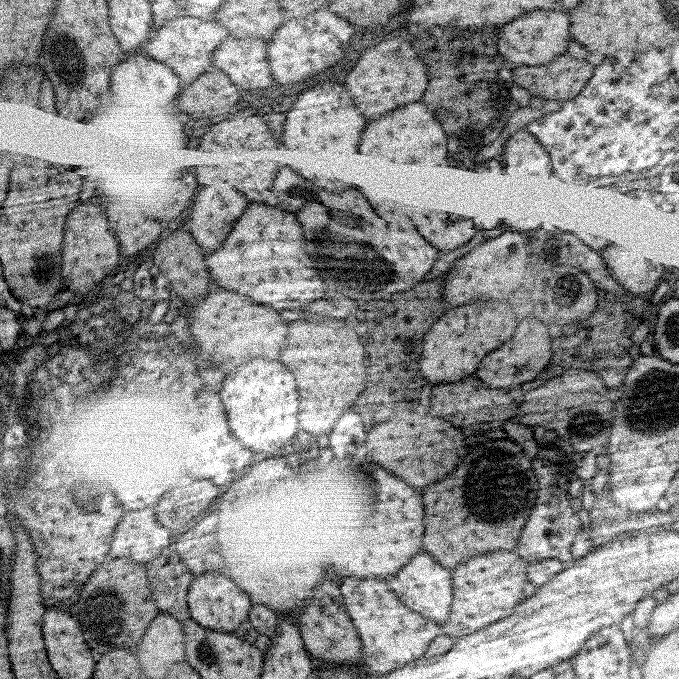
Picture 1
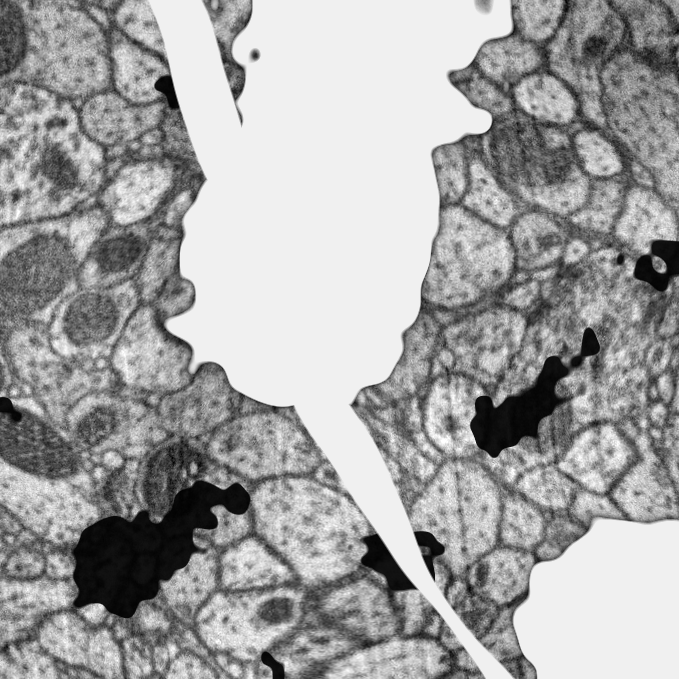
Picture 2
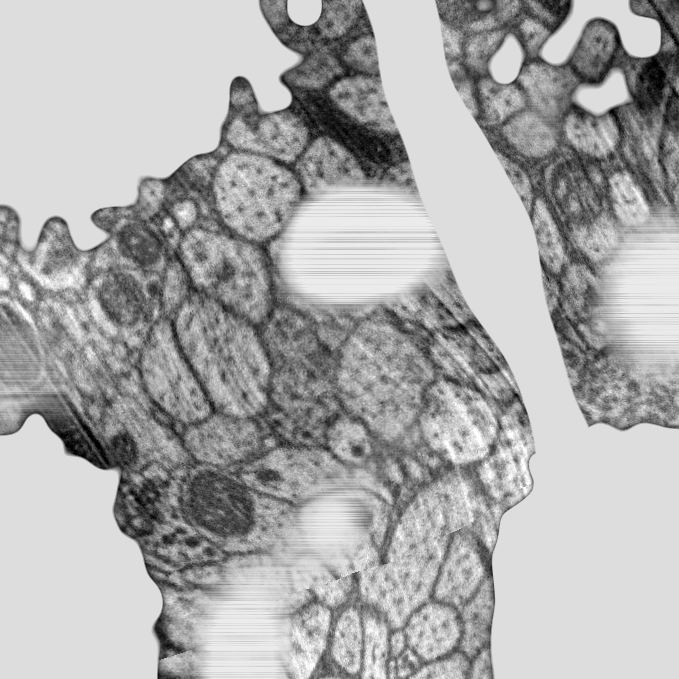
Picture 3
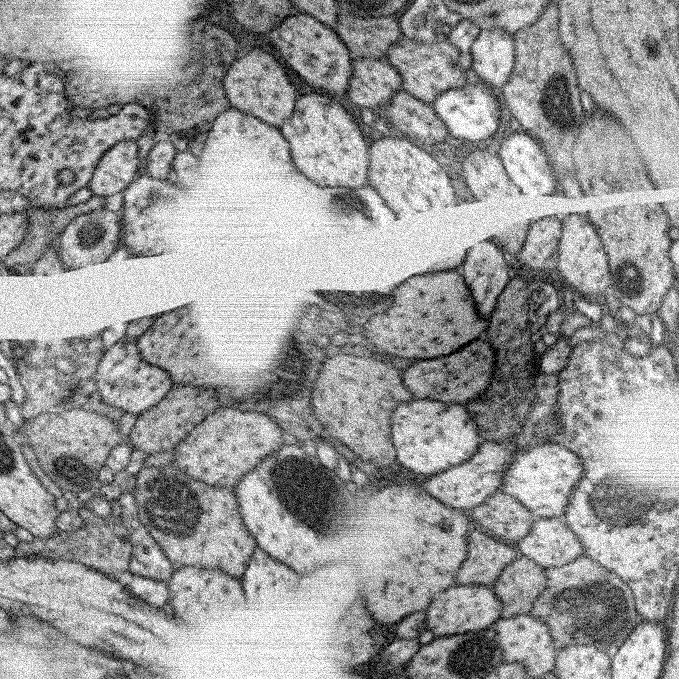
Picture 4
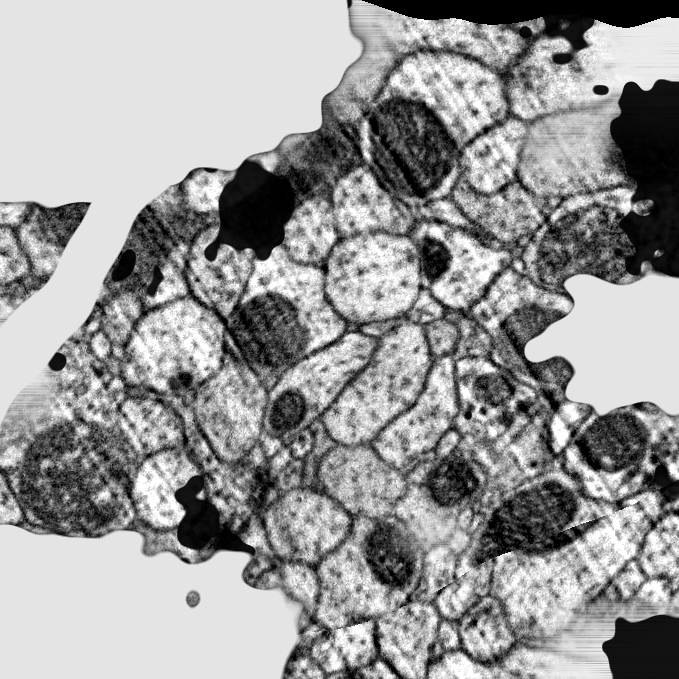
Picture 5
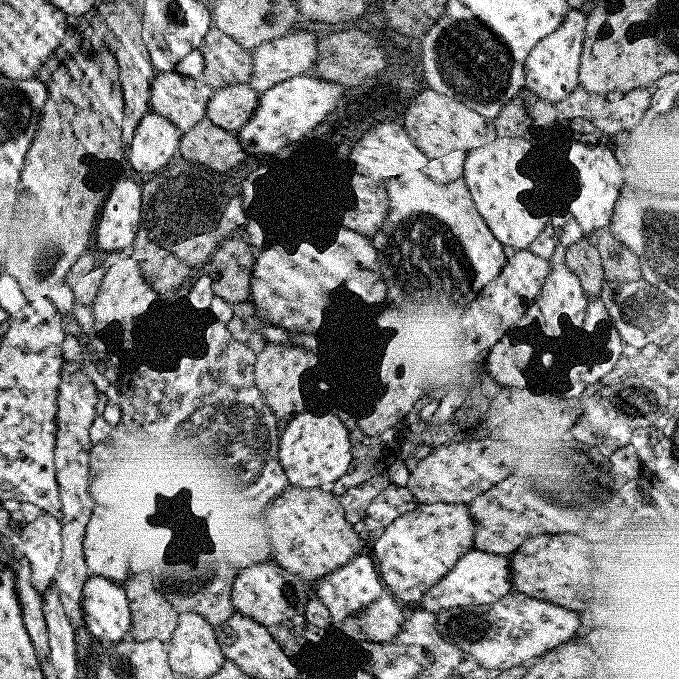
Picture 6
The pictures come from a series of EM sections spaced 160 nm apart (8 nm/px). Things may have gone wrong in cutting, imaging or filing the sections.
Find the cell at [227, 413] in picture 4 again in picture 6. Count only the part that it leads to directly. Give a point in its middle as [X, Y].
[451, 474]

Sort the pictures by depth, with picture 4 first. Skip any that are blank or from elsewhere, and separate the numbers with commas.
4, 1, 3, 2, 6, 5

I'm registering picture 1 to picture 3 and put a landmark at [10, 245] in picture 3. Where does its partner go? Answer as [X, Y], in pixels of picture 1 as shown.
[678, 204]

